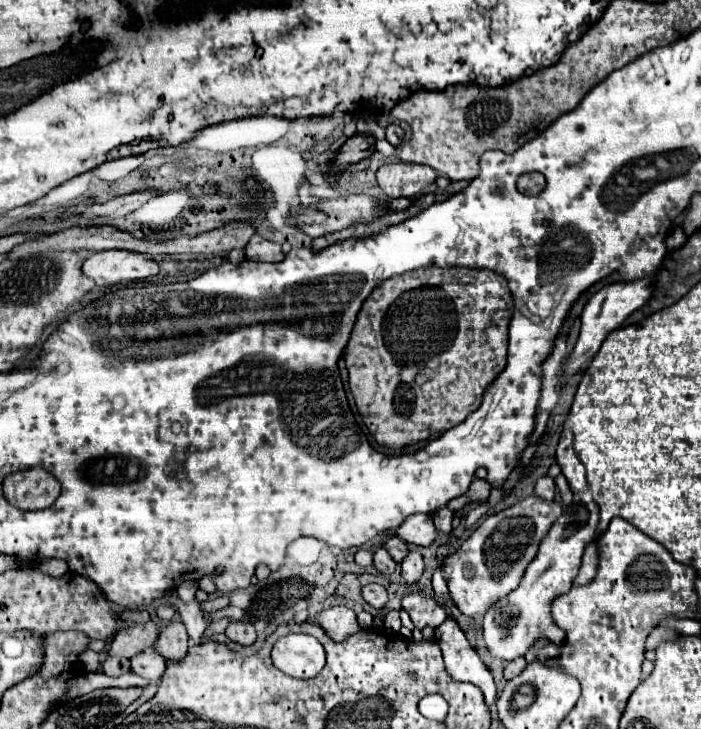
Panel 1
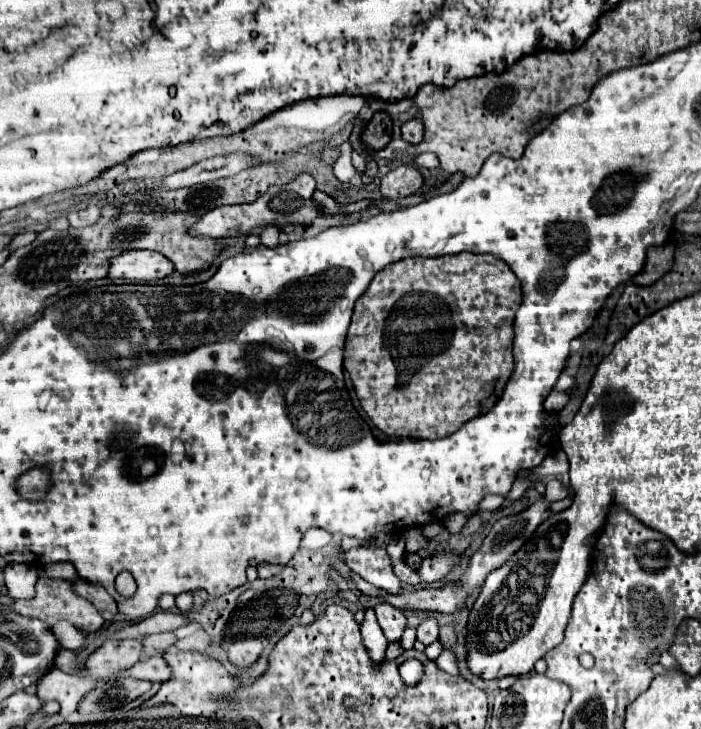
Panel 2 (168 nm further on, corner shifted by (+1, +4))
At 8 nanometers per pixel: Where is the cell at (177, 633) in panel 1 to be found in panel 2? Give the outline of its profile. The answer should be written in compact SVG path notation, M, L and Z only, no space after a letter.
M156 633L156 635L148 635L142 639L144 645L144 655L146 657L154 657L154 655L162 655L168 647L172 647L176 643L176 635L174 633Z

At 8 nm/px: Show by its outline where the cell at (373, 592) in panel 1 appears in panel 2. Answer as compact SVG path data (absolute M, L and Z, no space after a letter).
M380 601L374 611L376 611L378 623L380 623L384 635L388 637L388 641L390 643L400 641L402 639L402 633L406 629L406 617L404 617L404 613L400 609L384 603L384 601Z

